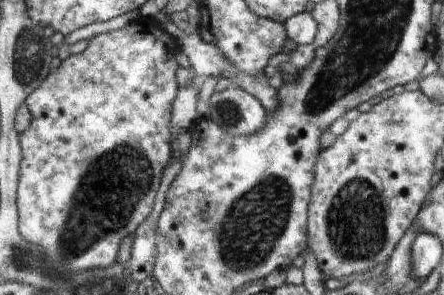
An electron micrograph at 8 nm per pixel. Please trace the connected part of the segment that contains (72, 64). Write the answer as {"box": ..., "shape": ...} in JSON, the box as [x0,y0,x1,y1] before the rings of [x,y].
{"box":[16,19,182,276],"shape":[[[154,19],[136,20],[124,24],[120,30],[112,30],[94,36],[88,42],[88,48],[80,54],[70,55],[62,64],[52,71],[33,92],[28,94],[25,104],[31,118],[29,126],[19,135],[22,161],[19,165],[19,182],[16,192],[18,231],[28,243],[38,246],[48,262],[48,272],[60,276],[73,276],[74,272],[105,269],[113,266],[120,250],[120,242],[124,236],[136,232],[150,218],[153,204],[156,202],[157,191],[161,189],[162,176],[172,160],[172,152],[176,142],[169,123],[172,120],[171,107],[182,87],[182,42],[168,34]]]}

